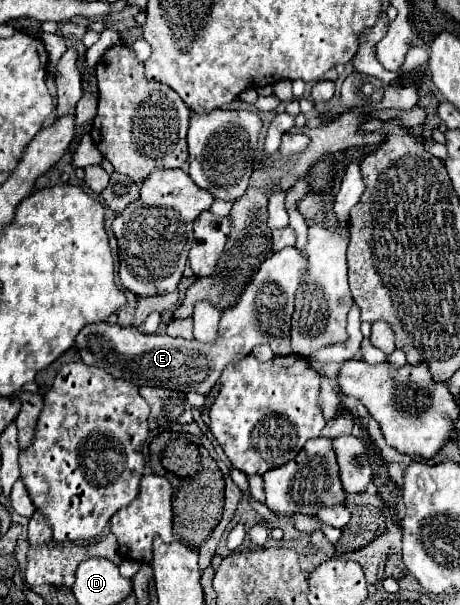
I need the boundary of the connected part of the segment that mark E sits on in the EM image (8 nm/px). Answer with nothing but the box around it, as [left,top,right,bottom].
[78,248,306,394]

